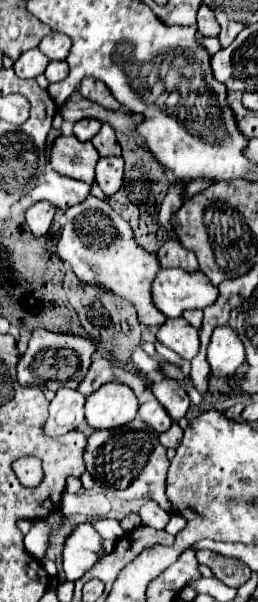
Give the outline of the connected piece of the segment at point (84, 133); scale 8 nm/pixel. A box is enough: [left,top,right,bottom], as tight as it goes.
[75,120,101,142]

